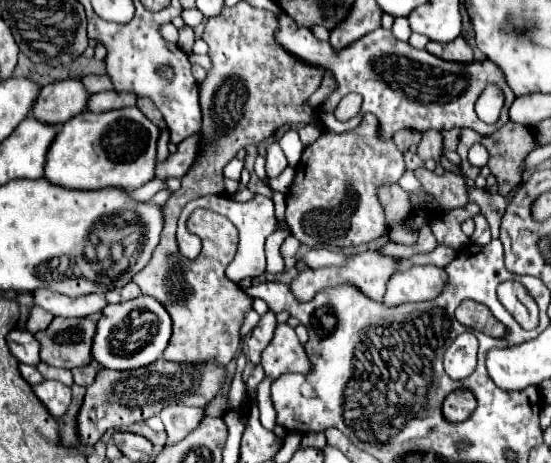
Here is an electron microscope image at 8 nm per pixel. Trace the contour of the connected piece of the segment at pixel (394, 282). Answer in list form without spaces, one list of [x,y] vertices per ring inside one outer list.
[[[435,264],[409,266],[391,276],[383,302],[399,306],[403,302],[423,302],[437,298],[447,286],[447,272]]]

